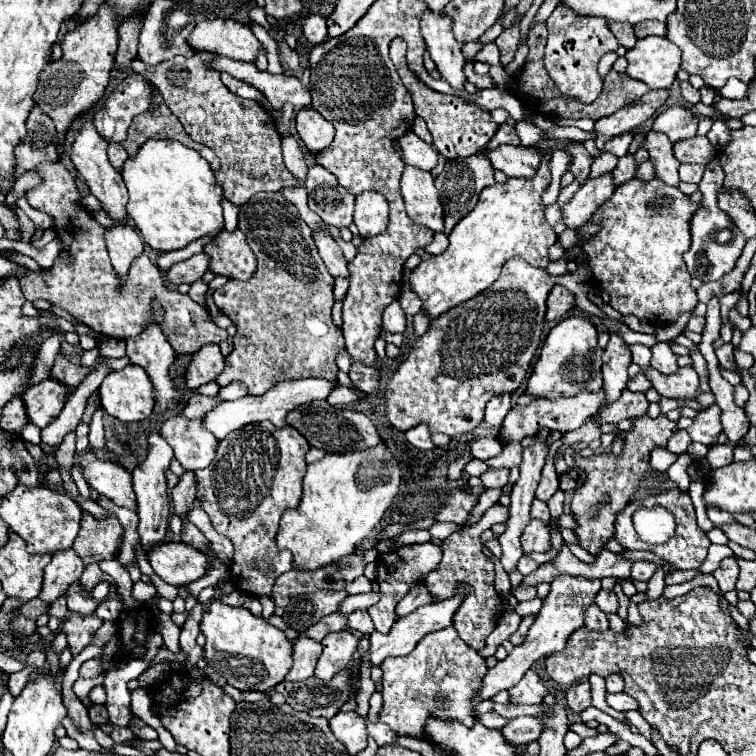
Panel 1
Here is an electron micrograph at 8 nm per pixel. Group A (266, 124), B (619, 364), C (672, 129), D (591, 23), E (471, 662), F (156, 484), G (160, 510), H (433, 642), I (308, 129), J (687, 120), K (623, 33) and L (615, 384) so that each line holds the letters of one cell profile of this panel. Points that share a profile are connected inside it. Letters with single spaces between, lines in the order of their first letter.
A
B L
C J
D
E H
F G
I
K

